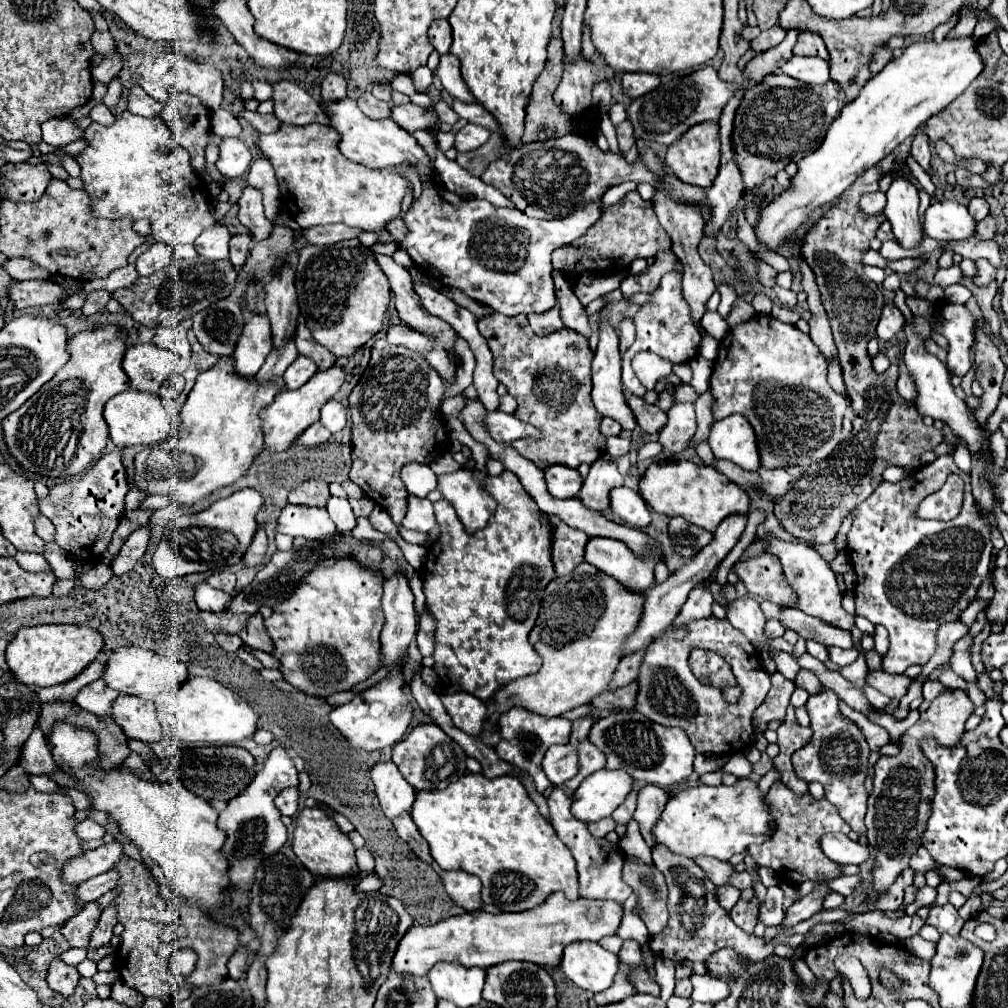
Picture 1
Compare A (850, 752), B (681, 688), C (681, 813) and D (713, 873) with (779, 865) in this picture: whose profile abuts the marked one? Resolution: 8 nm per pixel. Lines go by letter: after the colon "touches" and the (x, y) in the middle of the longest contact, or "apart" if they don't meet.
A: touches (837, 812)
B: apart
C: touches (774, 825)
D: apart

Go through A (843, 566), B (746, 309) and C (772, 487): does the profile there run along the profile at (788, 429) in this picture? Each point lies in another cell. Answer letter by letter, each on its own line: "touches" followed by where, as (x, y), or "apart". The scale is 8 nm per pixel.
A: apart
B: touches (743, 321)
C: touches (773, 466)

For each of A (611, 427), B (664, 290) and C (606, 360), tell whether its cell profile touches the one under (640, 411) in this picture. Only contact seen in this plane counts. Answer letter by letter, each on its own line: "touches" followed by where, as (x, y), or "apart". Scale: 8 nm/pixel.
A: apart
B: touches (636, 396)
C: touches (631, 410)

